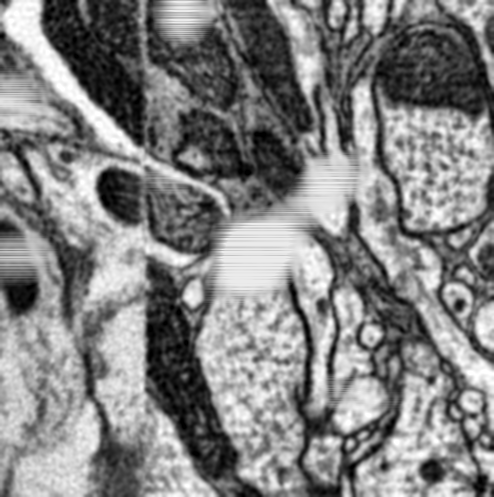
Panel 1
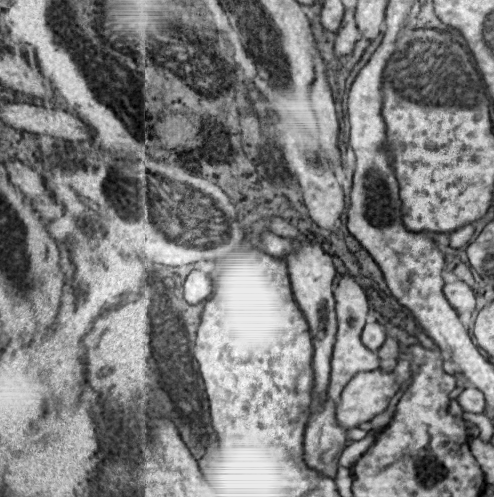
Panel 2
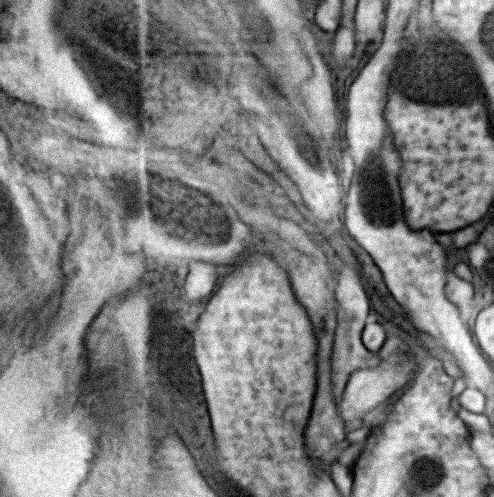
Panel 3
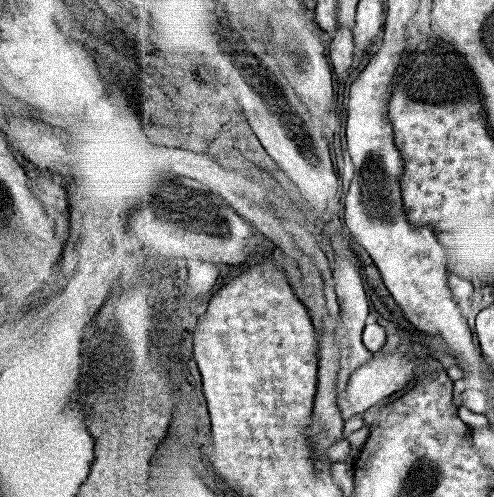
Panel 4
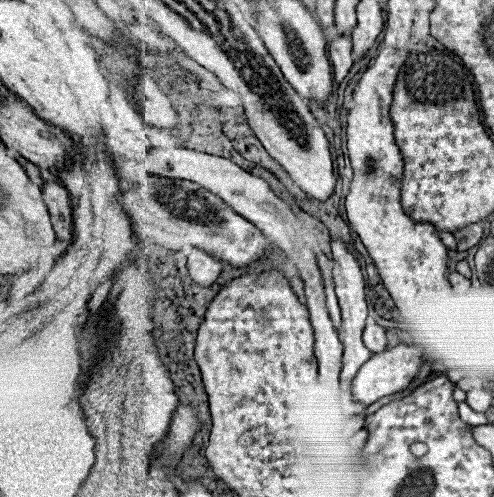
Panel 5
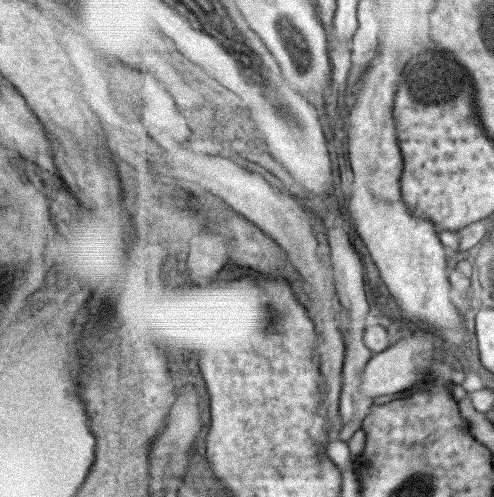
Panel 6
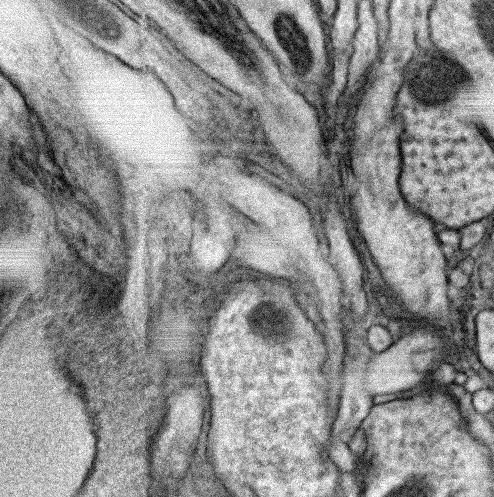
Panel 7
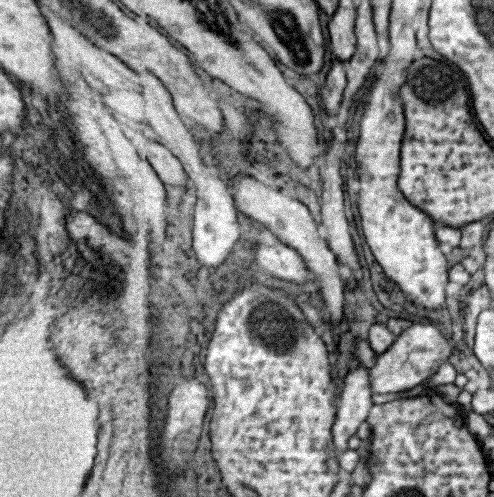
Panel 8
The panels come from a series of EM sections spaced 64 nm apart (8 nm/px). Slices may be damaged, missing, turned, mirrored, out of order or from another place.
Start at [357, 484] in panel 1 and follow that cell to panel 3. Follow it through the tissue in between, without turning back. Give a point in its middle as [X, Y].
[417, 472]

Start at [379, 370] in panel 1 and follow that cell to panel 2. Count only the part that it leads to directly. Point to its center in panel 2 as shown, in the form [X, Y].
[388, 354]

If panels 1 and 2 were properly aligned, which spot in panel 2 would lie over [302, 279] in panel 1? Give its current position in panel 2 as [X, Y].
[302, 279]

